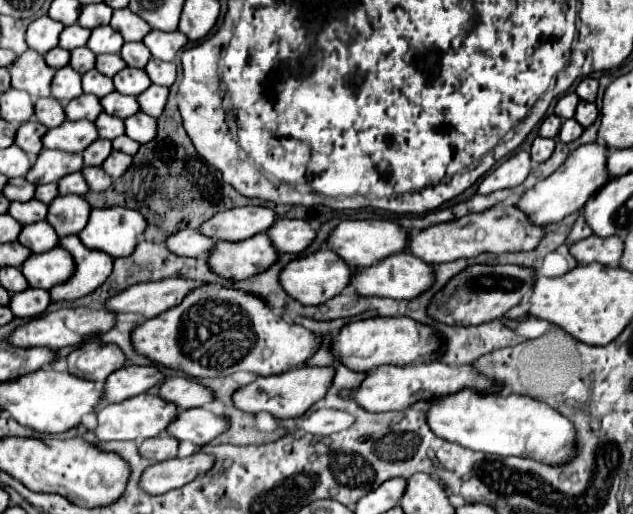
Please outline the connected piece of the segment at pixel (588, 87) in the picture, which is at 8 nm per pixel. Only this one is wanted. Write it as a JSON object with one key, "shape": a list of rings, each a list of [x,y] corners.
{"shape":[[[584,78],[576,88],[576,94],[586,102],[594,102],[596,92],[598,92],[598,80],[594,80],[594,78]]]}

